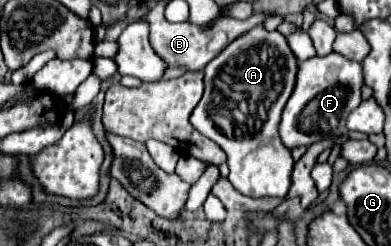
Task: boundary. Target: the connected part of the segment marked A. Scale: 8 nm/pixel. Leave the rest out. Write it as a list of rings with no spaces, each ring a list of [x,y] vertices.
[[[262,23],[250,29],[248,33],[244,33],[240,39],[234,39],[204,69],[206,89],[204,89],[202,101],[196,105],[194,113],[190,115],[190,123],[226,151],[228,167],[230,167],[228,179],[244,195],[284,197],[290,189],[290,173],[292,173],[294,159],[290,151],[286,149],[286,145],[282,145],[282,139],[278,133],[278,121],[286,101],[290,99],[290,93],[294,91],[296,73],[298,73],[298,61],[294,53],[290,51],[286,37],[280,31],[266,31]]]

